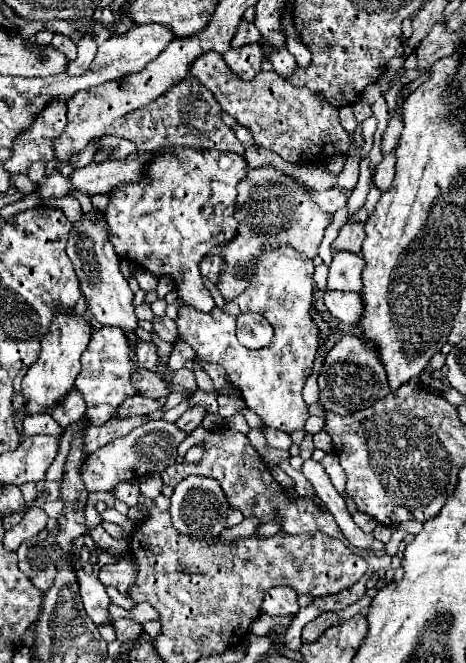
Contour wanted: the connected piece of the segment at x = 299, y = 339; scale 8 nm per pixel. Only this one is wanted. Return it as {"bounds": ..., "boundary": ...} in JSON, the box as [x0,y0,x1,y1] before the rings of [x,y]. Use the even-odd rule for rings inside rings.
{"bounds":[176,246,318,432],"boundary":[[[282,246],[282,248],[262,254],[262,258],[258,260],[258,266],[256,266],[256,274],[252,276],[252,282],[244,294],[240,294],[238,298],[234,298],[230,302],[224,302],[224,306],[220,306],[220,308],[216,306],[208,314],[202,314],[202,312],[194,310],[192,306],[182,306],[178,310],[178,318],[176,318],[178,336],[194,348],[198,358],[222,366],[226,370],[228,382],[242,394],[246,406],[252,412],[256,412],[268,428],[282,430],[282,432],[304,430],[304,424],[308,420],[308,406],[302,400],[302,388],[304,388],[306,378],[312,372],[312,362],[314,362],[314,354],[318,348],[316,324],[312,322],[312,318],[308,314],[308,310],[312,306],[312,288],[314,288],[312,274],[314,274],[314,264],[306,254],[292,250],[292,246]],[[244,312],[258,312],[272,324],[274,338],[272,338],[270,346],[260,348],[260,350],[248,350],[238,342],[236,318]]]}

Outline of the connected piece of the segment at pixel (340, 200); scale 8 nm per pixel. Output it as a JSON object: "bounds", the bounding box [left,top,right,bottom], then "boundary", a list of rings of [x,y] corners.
{"bounds":[324,188,348,212],"boundary":[[[330,188],[324,192],[324,204],[328,212],[336,212],[338,208],[346,206],[346,202],[348,202],[348,196],[340,188]]]}

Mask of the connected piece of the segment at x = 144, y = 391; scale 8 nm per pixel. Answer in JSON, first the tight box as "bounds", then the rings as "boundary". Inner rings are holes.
{"bounds":[132,370,170,398],"boundary":[[[148,370],[136,372],[132,376],[132,384],[138,390],[138,394],[146,396],[146,398],[168,398],[168,394],[170,394],[168,384],[158,374],[148,372]]]}

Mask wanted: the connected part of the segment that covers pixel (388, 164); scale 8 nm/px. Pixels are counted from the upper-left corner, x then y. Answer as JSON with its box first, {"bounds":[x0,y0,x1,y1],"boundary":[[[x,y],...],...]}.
{"bounds":[372,154,396,192],"boundary":[[[384,154],[382,162],[374,168],[372,182],[382,192],[386,192],[392,186],[392,180],[394,180],[394,162],[396,162],[394,154]]]}

